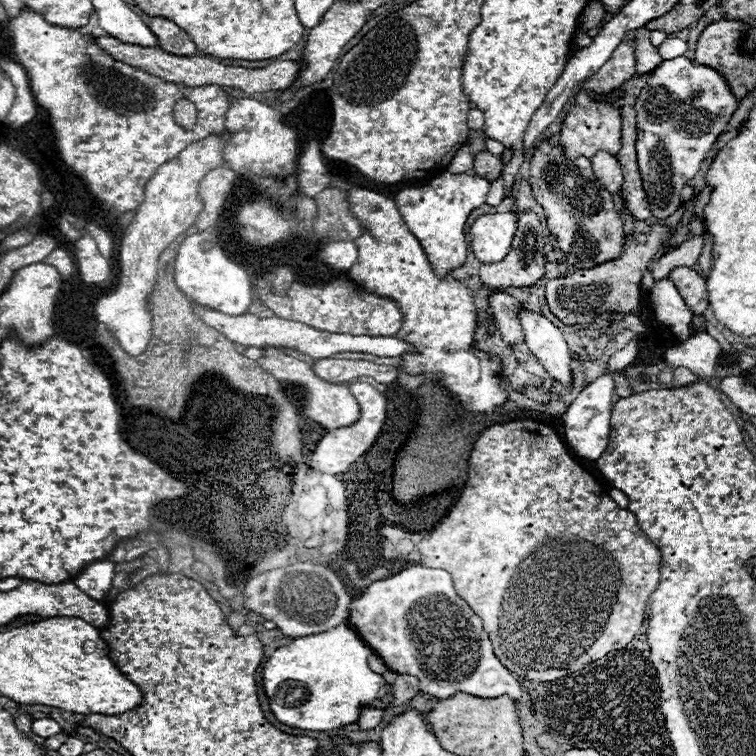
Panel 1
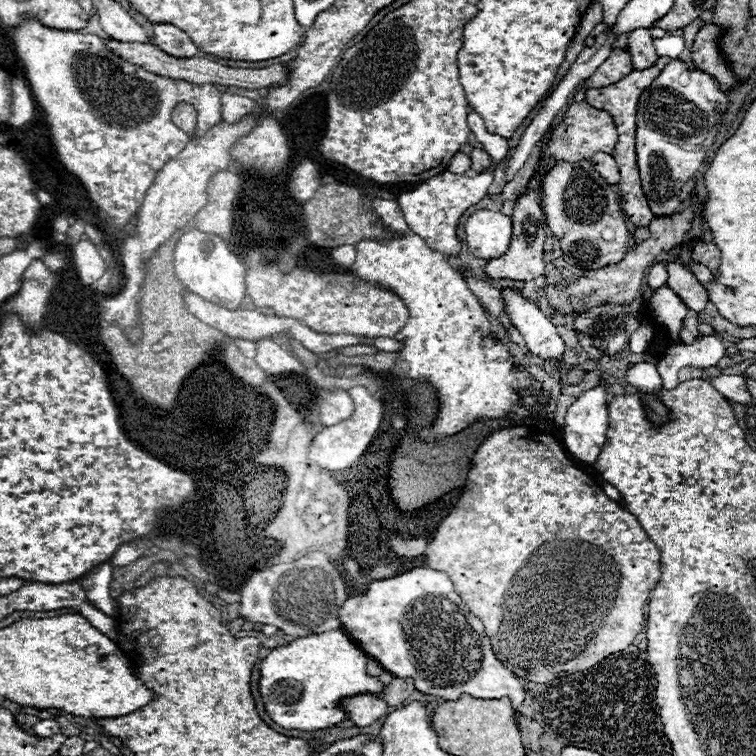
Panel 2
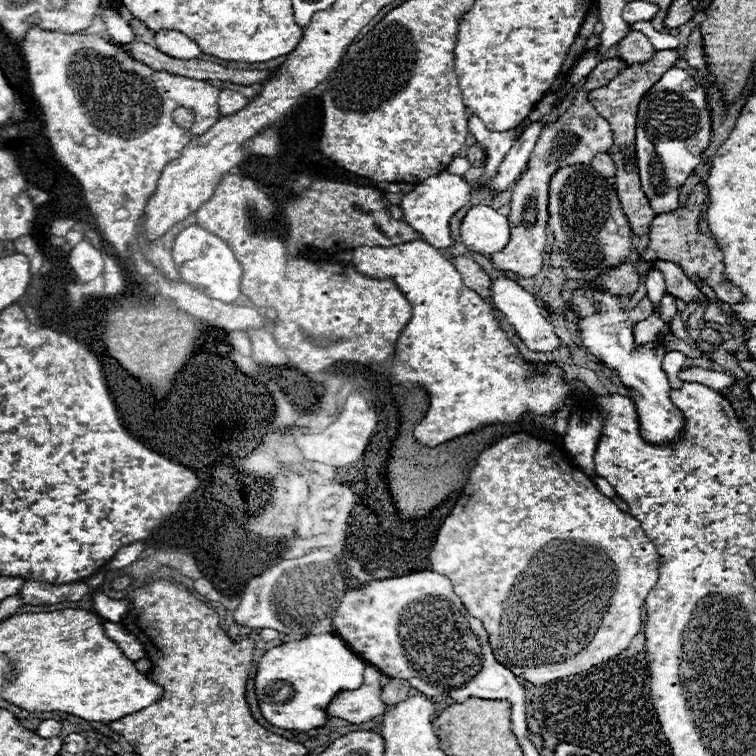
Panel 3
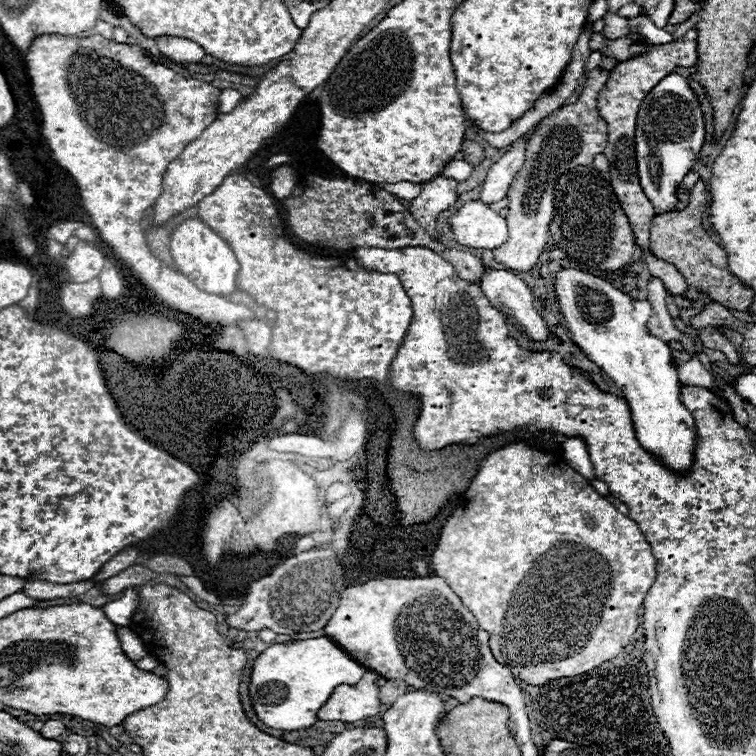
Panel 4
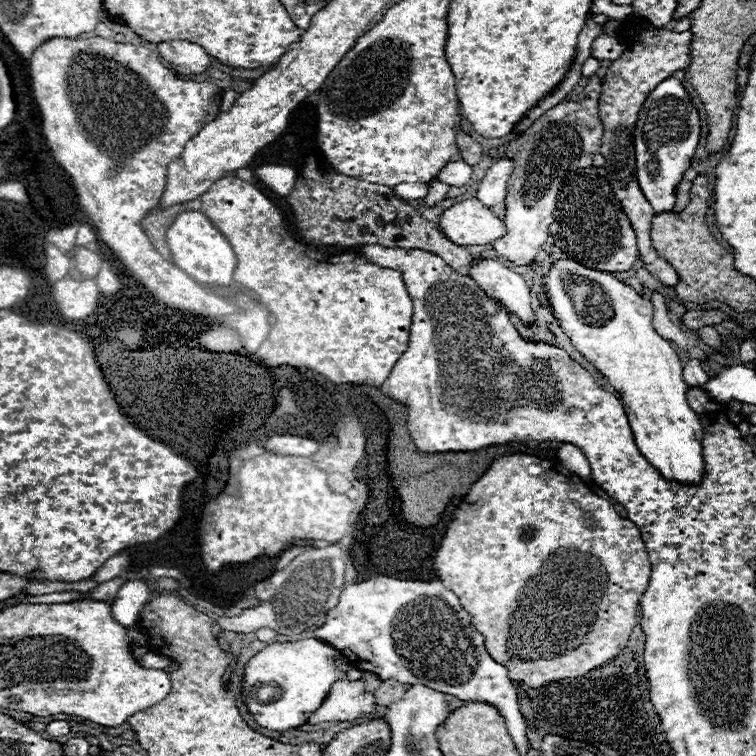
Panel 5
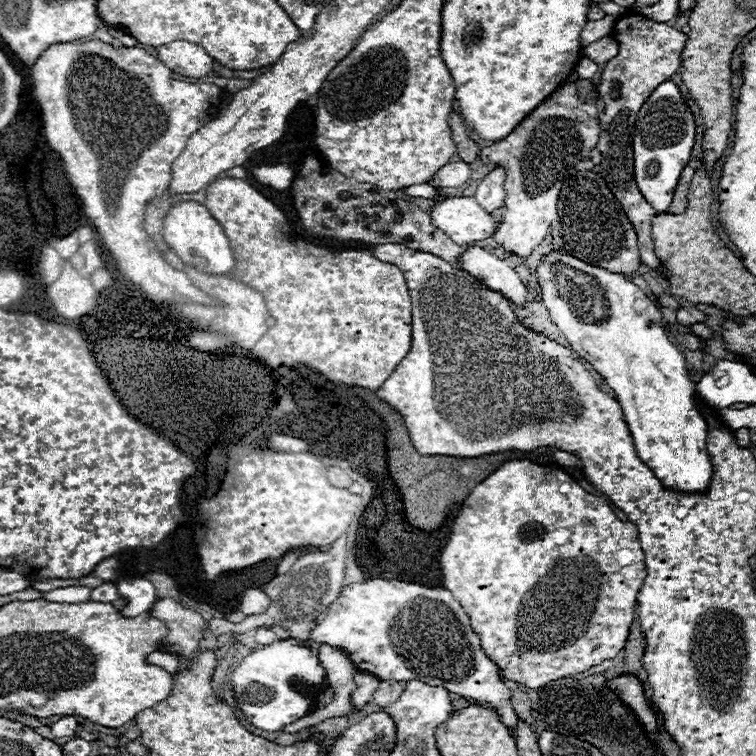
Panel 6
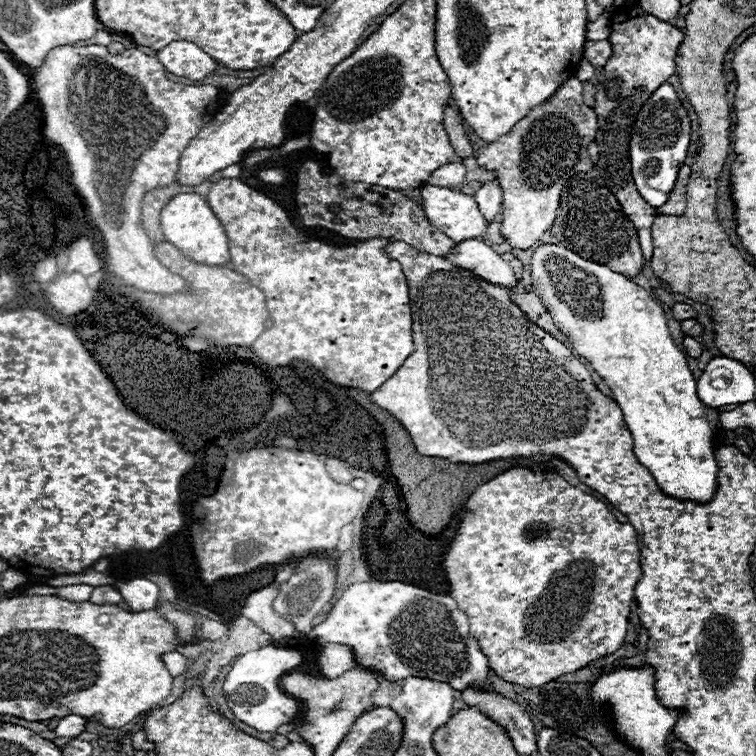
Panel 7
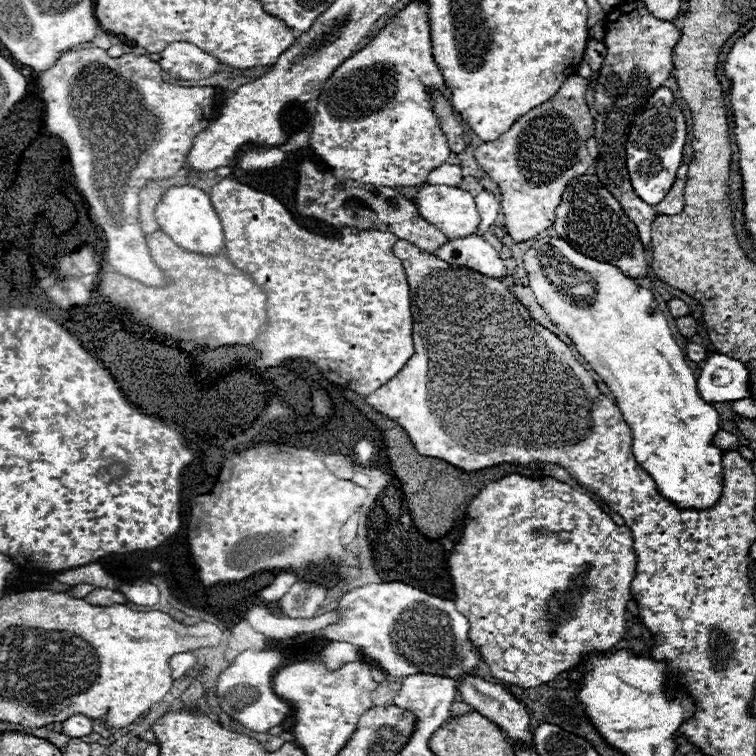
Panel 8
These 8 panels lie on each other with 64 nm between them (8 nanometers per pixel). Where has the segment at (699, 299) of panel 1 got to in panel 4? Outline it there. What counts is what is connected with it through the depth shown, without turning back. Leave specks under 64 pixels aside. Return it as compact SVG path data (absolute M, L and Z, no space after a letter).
M688 30L684 38L676 38L668 44L648 44L646 52L632 56L630 60L618 62L608 76L608 82L604 84L602 92L598 94L598 110L600 110L600 118L608 124L608 146L604 148L604 156L610 162L610 184L614 188L614 194L618 198L618 202L622 204L624 214L630 220L630 226L634 230L636 236L636 244L644 250L646 256L646 264L648 264L648 272L650 276L656 276L662 280L664 288L670 294L682 296L682 292L686 290L686 280L682 278L682 274L670 264L664 262L660 258L656 258L650 252L650 222L656 216L650 200L644 196L640 182L638 182L638 170L636 170L636 150L634 150L634 130L636 130L636 114L638 108L642 104L642 100L646 98L646 94L656 86L656 82L660 82L664 78L664 74L674 72L678 66L682 68L690 68L696 64L696 32Z

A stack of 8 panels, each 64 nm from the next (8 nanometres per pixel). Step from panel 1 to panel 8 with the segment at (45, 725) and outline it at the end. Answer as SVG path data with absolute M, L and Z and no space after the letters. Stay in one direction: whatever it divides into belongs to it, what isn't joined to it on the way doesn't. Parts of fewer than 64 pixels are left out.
M76 714L66 722L62 722L62 732L70 738L82 738L92 734L92 724L94 724L92 718L86 718L84 714Z

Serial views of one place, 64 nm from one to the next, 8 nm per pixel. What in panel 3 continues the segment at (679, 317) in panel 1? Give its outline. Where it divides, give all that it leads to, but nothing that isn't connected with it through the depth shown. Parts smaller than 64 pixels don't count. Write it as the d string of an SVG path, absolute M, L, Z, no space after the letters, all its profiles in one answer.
M664 294L664 298L662 298L662 318L664 318L664 320L672 320L676 314L678 314L678 310L676 310L674 296Z

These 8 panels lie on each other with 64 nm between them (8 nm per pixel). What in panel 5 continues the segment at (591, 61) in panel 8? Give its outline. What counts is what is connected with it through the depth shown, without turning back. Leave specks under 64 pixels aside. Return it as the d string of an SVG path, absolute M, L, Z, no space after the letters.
M600 34L590 50L590 56L596 60L616 60L624 50L624 40L608 36L608 34Z

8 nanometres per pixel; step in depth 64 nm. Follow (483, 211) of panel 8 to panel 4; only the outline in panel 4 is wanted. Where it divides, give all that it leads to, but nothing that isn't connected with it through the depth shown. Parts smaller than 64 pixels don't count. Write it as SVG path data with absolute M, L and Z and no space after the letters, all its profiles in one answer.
M528 136L514 142L512 148L496 164L492 164L488 168L488 176L480 190L480 202L494 204L506 196L514 174L520 170L522 162L524 162L524 144L526 142L528 142Z

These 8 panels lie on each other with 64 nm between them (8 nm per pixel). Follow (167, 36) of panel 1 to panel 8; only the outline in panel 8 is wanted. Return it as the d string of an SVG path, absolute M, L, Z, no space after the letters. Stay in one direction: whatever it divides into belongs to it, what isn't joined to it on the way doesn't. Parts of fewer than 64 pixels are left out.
M174 42L158 60L160 68L176 80L204 80L218 72L220 62L190 42Z

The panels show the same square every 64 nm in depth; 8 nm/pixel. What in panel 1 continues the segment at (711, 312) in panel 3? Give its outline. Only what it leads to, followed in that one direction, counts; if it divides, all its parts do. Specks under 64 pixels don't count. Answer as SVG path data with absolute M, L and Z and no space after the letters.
M706 232L703 233L704 248L702 249L701 255L698 262L692 267L701 276L706 277L711 271L711 257L712 257L712 237Z

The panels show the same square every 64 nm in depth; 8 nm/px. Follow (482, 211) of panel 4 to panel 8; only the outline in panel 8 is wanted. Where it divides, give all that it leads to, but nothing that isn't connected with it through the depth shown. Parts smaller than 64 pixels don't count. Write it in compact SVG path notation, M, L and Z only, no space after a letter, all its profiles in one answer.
M424 184L414 200L420 216L446 238L462 238L476 232L480 214L474 196L454 186Z

